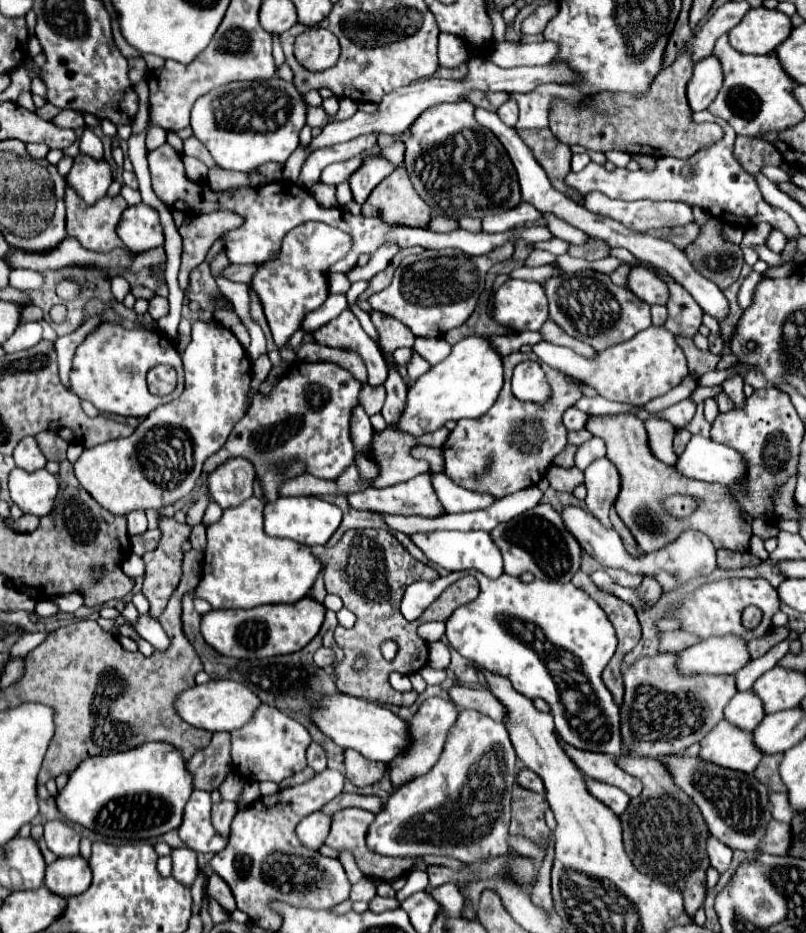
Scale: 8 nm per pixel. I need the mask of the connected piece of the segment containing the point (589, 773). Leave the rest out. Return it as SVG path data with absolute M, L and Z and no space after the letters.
M563 744L563 748L565 748L567 756L579 766L579 770L587 778L593 778L593 780L617 786L623 792L627 792L631 798L635 798L635 796L641 794L641 790L643 790L641 782L637 778L625 774L613 762L613 758L603 758L603 754L589 754L585 750L569 750L569 746L565 746L565 744Z

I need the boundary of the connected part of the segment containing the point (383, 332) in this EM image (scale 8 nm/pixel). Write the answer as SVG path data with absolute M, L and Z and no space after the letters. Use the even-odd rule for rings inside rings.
M371 312L371 320L379 330L383 352L393 352L395 348L401 346L413 346L415 338L413 334L409 334L407 326L401 326L401 322L393 322L393 318L381 312Z

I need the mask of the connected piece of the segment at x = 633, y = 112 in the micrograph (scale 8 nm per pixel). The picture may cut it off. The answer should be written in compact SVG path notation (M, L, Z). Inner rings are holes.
M685 52L653 80L649 94L637 98L637 102L625 102L625 98L601 94L601 98L597 98L599 102L587 102L585 108L579 110L557 100L549 116L549 128L563 144L581 144L587 150L621 150L627 154L651 154L655 158L689 158L723 136L719 124L695 124L691 120L693 110L687 104L687 82L691 80L691 74L693 58ZM617 106L621 106L621 110L617 110Z

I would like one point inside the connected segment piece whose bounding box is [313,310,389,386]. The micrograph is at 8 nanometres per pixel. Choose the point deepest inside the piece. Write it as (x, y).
(344, 332)

